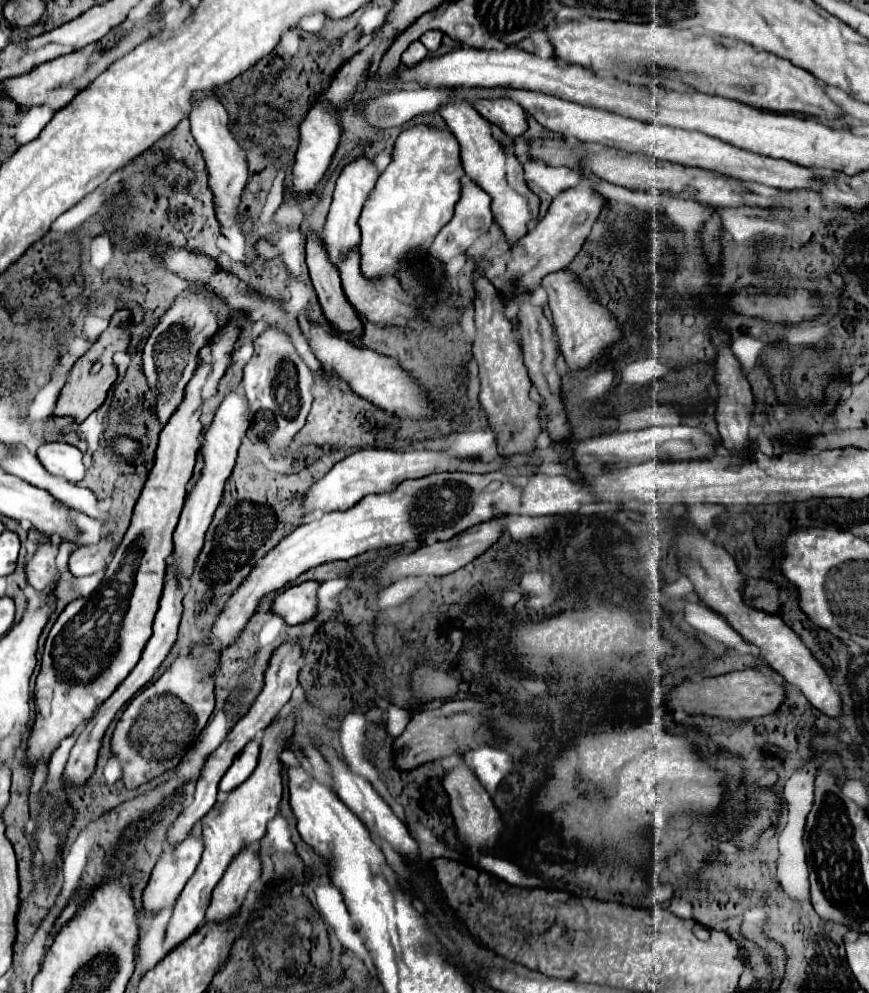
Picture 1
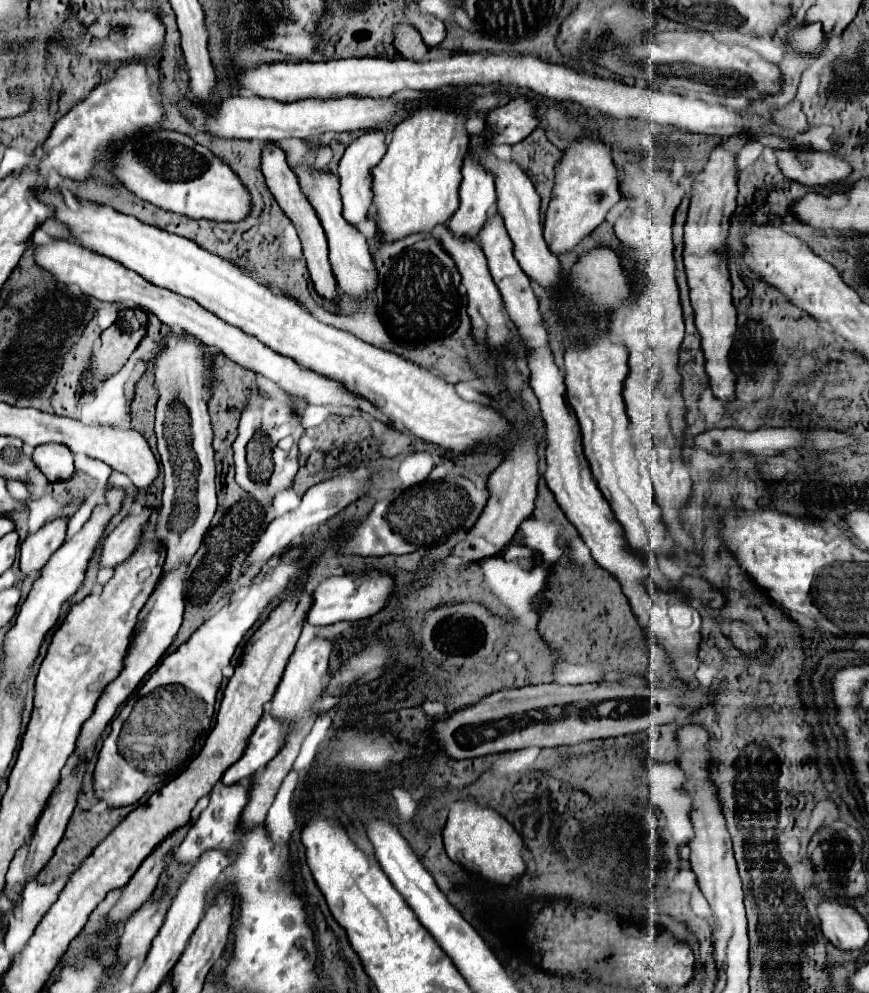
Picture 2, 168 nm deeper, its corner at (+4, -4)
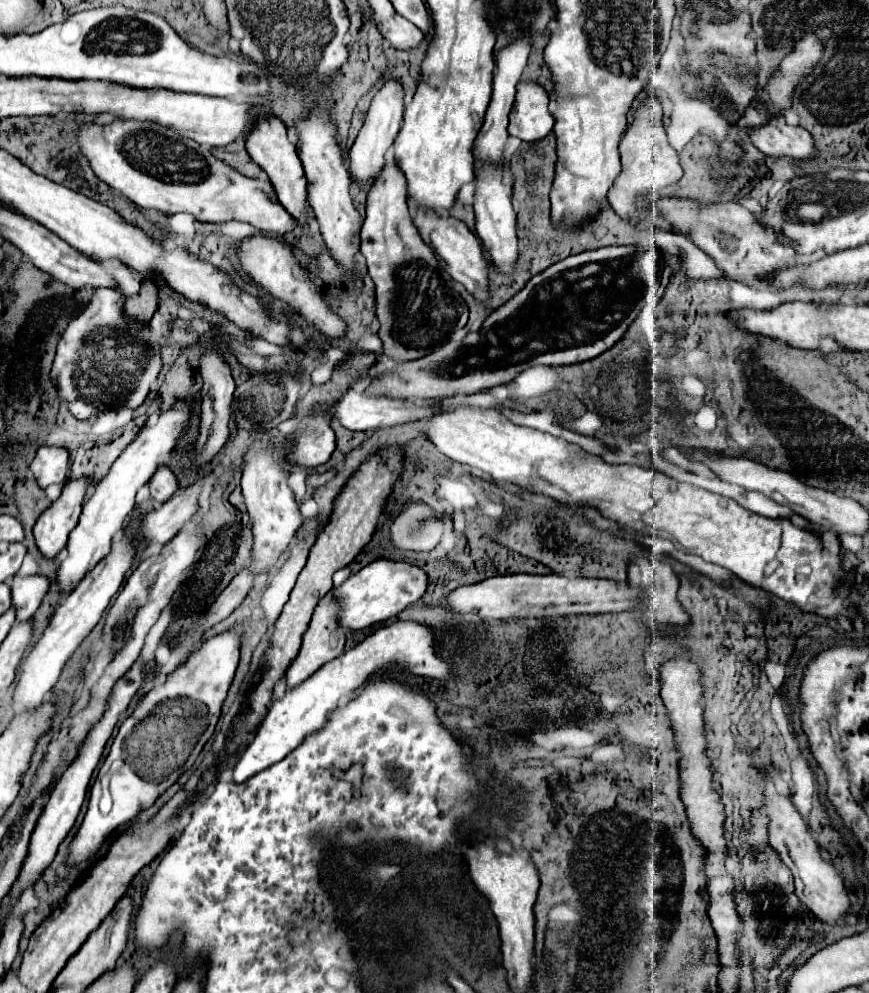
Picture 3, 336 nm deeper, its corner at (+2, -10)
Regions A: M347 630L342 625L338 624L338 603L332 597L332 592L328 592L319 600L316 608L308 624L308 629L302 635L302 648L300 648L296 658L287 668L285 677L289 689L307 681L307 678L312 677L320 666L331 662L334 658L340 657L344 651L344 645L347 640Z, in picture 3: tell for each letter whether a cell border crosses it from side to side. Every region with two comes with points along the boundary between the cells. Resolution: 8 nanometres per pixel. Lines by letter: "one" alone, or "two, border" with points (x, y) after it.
A: one

